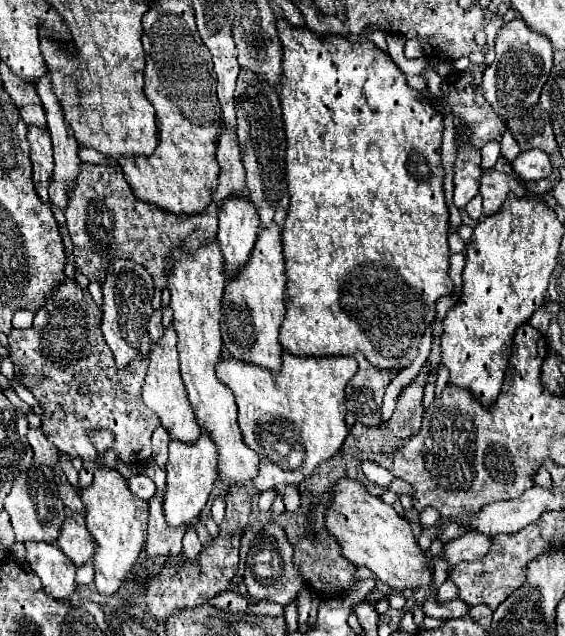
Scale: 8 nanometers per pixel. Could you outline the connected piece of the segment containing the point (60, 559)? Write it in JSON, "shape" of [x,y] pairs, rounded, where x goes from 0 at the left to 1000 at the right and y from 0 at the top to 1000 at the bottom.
{"shape":[[[48,851],[48,882],[94,942],[115,942],[133,929],[133,888],[108,873],[97,854]]]}

